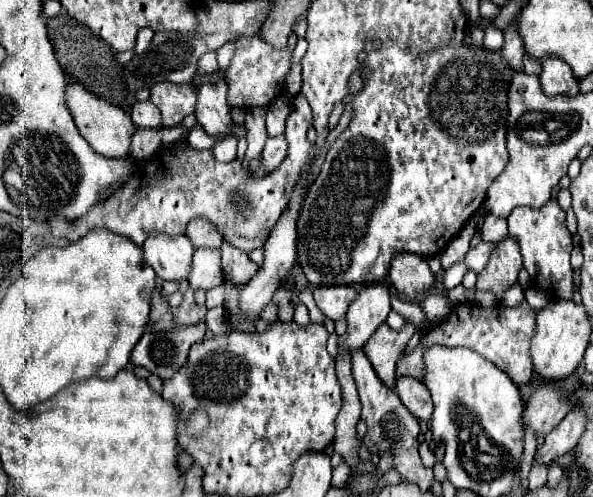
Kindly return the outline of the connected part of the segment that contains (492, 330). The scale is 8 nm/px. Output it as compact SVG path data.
M524 301L520 307L506 307L506 305L494 305L494 307L480 307L476 303L464 303L454 305L448 319L444 323L436 323L428 333L422 335L420 345L410 353L404 361L398 361L396 377L410 375L414 379L420 379L420 347L424 343L444 343L448 347L468 347L476 353L484 355L484 359L490 359L496 367L506 371L514 383L528 383L532 375L532 359L530 359L530 341L536 331L536 311Z

